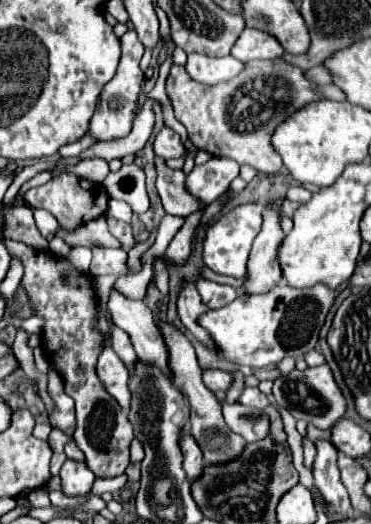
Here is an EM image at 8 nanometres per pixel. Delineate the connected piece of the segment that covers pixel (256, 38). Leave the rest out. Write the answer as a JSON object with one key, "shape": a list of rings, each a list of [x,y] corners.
{"shape":[[[245,29],[231,49],[231,55],[243,63],[249,63],[253,59],[277,59],[283,57],[283,53],[285,49],[281,43],[271,33],[259,29]]]}

